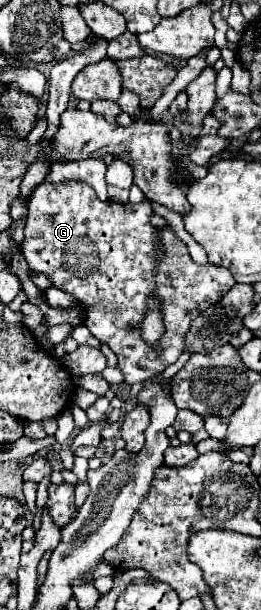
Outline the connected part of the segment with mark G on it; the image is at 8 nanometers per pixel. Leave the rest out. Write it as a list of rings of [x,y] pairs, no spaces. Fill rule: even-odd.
[[[43,182],[33,190],[29,198],[25,240],[21,244],[21,254],[33,272],[47,274],[57,288],[73,294],[81,302],[85,310],[83,324],[99,342],[107,344],[117,354],[119,368],[127,384],[151,380],[153,376],[159,376],[167,366],[175,364],[185,348],[185,330],[189,330],[189,320],[193,320],[209,306],[217,304],[235,284],[229,270],[211,264],[205,266],[195,264],[189,256],[187,246],[177,238],[177,234],[169,226],[161,230],[151,226],[149,224],[151,216],[153,210],[149,200],[143,200],[141,204],[117,204],[111,200],[99,202],[91,186],[85,186],[83,182],[57,182],[57,184]],[[155,238],[159,238],[159,242],[165,246],[161,264],[155,262],[157,258]],[[155,290],[161,296],[159,298],[163,306],[161,312],[165,318],[165,334],[161,338],[159,352],[149,348],[139,336],[139,326],[145,316],[145,298],[149,294],[155,294]]]

